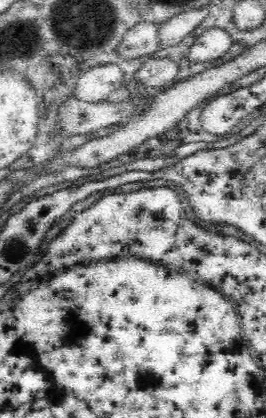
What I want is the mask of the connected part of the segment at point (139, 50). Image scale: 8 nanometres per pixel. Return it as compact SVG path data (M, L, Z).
M141 21L123 36L117 48L117 55L123 59L132 59L153 54L160 48L159 25Z

